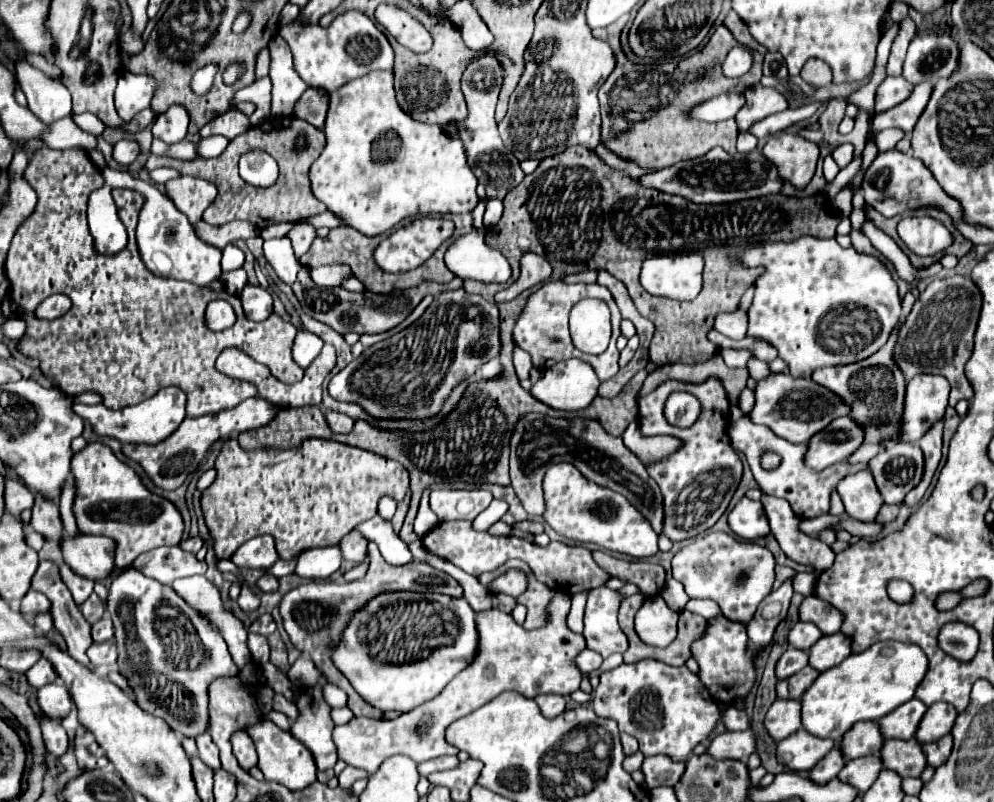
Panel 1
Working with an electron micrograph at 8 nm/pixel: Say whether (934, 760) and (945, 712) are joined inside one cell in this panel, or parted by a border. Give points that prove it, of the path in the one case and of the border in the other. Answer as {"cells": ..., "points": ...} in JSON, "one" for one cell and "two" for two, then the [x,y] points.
{"cells":"two","points":[[923,744],[937,741],[938,739],[944,737],[944,735],[951,734]]}

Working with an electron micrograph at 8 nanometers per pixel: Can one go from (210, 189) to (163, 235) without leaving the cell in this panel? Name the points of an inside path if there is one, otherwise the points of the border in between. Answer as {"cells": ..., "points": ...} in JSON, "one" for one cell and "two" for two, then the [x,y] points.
{"cells":"two","points":[[163,190],[165,194],[174,202],[174,205],[186,217],[188,217],[190,223],[194,226]]}

